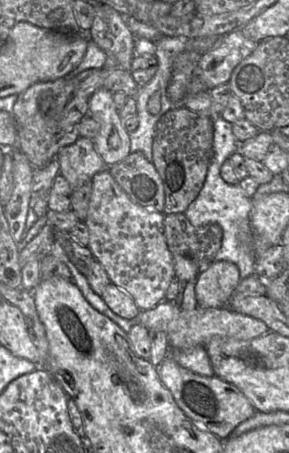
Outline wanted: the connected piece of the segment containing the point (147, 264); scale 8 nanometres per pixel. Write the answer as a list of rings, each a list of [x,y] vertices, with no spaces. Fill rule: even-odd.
[[[109,169],[93,176],[92,190],[87,217],[84,221],[89,232],[88,248],[102,265],[110,281],[130,295],[141,311],[154,308],[166,300],[169,285],[175,278],[173,254],[168,249],[164,235],[165,215],[132,202],[116,183]]]

